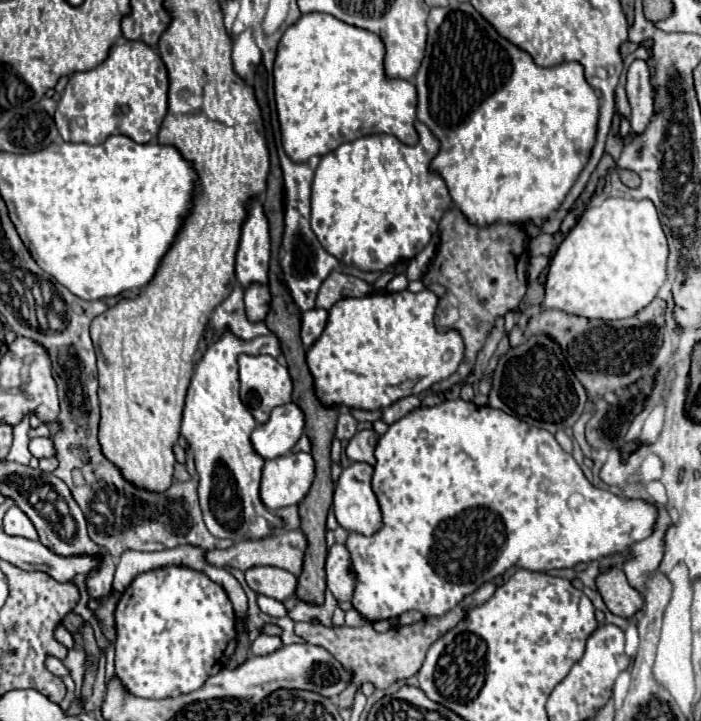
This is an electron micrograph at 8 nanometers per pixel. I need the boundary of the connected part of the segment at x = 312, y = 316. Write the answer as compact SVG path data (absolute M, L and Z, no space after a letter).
M315 307L315 309L309 309L309 311L301 311L301 313L303 313L303 321L301 321L301 341L309 349L313 345L313 341L325 329L327 311Z

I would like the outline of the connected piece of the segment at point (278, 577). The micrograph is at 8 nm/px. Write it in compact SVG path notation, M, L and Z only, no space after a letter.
M257 565L247 569L245 581L255 593L273 597L277 601L285 601L293 597L297 585L297 577L293 573L287 573L285 569L277 569L277 567L267 567L267 565Z

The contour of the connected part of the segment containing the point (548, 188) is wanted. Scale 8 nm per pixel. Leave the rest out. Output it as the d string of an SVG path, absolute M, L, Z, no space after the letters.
M453 1L447 7L433 7L429 13L429 37L427 37L427 53L425 59L415 75L417 87L417 119L425 123L431 133L439 139L441 147L435 159L431 161L431 171L439 173L449 189L449 195L457 209L471 221L471 225L495 225L495 221L503 223L521 223L521 221L535 221L545 219L553 211L559 209L563 199L567 197L569 189L577 181L579 173L587 165L591 157L591 149L595 145L597 135L597 119L599 119L599 97L591 89L591 85L583 77L583 67L579 63L561 63L557 67L537 67L529 53L521 51L507 39L503 39L475 9L471 3L457 3Z

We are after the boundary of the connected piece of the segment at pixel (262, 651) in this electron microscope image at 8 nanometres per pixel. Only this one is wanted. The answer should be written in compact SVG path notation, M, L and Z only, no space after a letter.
M261 635L251 645L251 650L256 655L266 655L281 648L283 643L279 636Z

